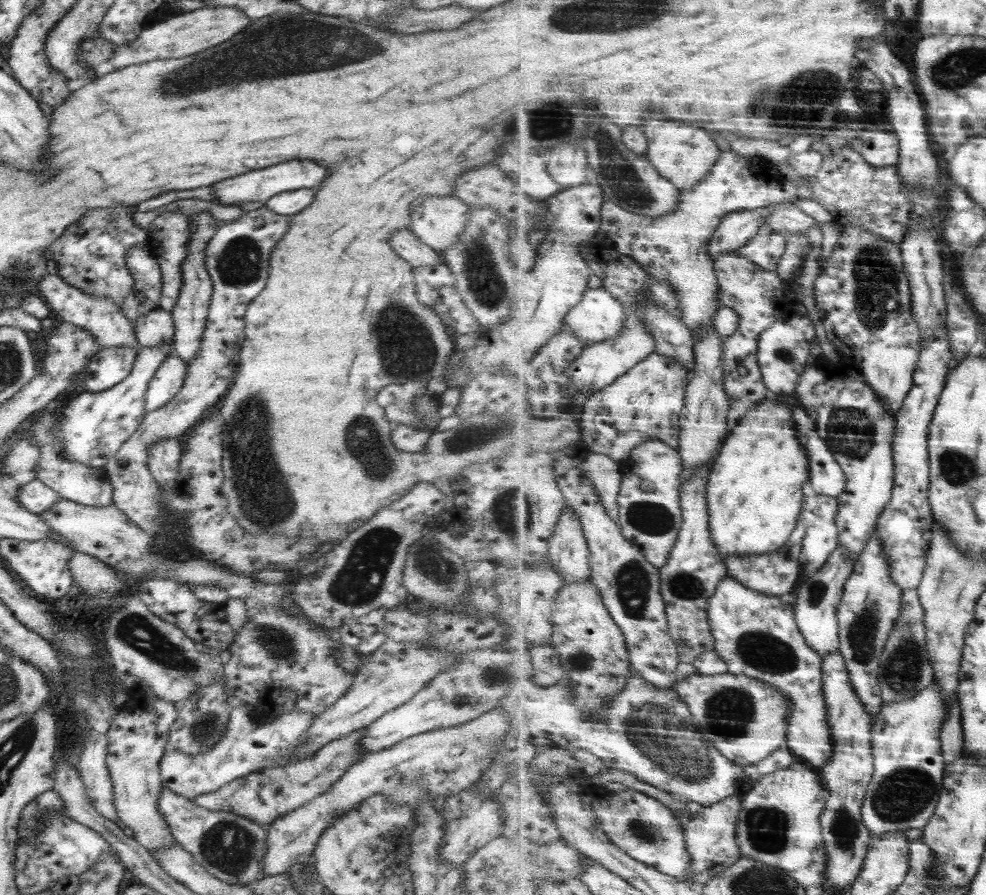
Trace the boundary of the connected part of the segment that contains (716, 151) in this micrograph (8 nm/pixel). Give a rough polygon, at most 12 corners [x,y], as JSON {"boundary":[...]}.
{"boundary":[[663,114],[645,117],[648,158],[678,188],[721,159],[712,132]]}

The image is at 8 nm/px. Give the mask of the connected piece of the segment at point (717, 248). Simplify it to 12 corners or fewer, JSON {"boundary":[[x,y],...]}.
{"boundary":[[778,206],[736,211],[725,218],[710,244],[713,259],[742,249],[768,224]]}

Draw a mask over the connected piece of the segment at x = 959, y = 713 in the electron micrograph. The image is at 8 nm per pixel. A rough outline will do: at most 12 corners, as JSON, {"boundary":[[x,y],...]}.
{"boundary":[[960,694],[941,737],[948,766],[964,757],[964,712]]}

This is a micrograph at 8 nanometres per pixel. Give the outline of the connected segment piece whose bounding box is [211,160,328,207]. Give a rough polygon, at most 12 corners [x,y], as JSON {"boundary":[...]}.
{"boundary":[[290,160],[211,186],[220,205],[265,202],[328,176],[310,160]]}

